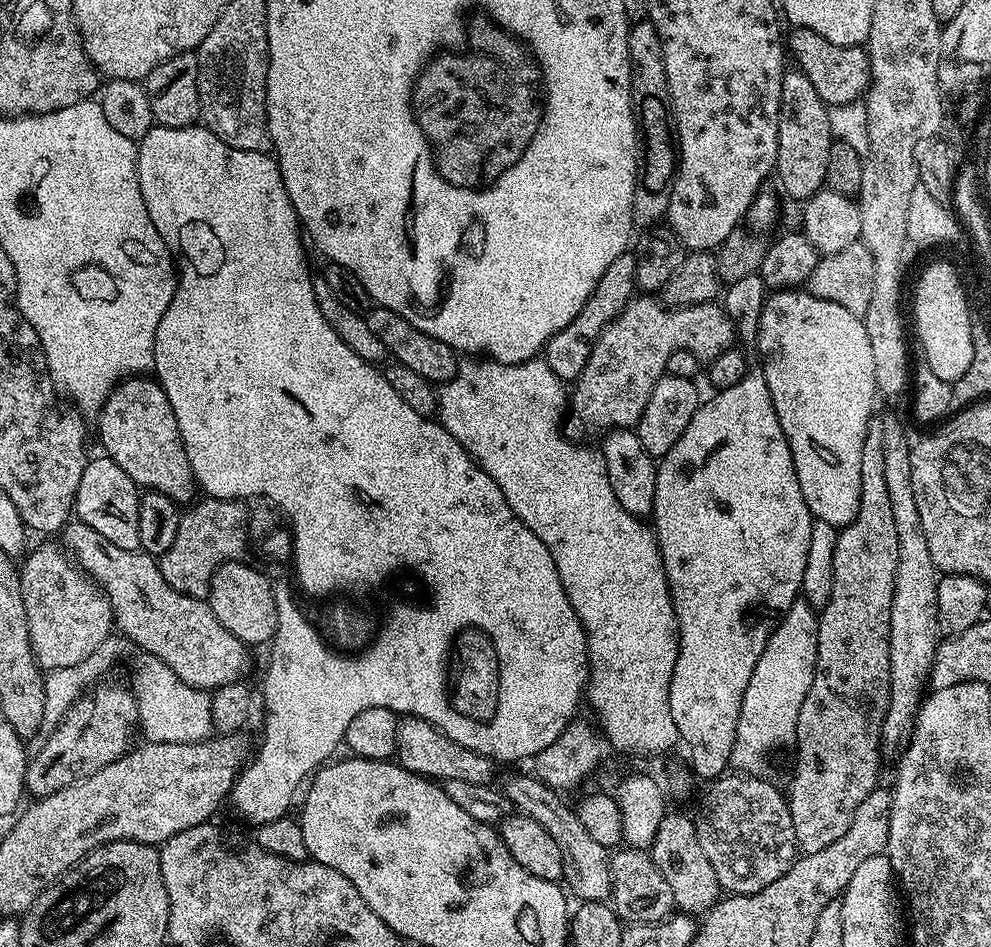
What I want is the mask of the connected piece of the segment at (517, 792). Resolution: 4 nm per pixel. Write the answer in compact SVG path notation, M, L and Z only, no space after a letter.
M533 774L510 777L502 784L502 791L519 815L534 818L534 822L542 822L542 826L549 831L550 838L558 844L558 850L562 855L561 879L569 893L582 902L607 901L612 891L609 851L587 833L586 826L582 825L582 820L578 818L575 809L564 804L559 797L561 796L559 791L542 783L539 777Z

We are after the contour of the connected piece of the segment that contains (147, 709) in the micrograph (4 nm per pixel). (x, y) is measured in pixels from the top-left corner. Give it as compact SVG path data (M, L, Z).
M137 651L132 660L132 680L130 687L136 696L140 711L139 727L144 732L144 740L150 744L174 742L175 744L197 744L213 735L210 714L211 695L203 688L186 686L166 662L162 662L149 652Z

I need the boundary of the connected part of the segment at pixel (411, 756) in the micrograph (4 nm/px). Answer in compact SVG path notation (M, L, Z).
M407 714L400 716L395 759L400 767L410 770L414 775L426 776L437 782L458 778L462 782L492 784L498 768L497 761L491 760L489 756L466 750L466 746L458 746L454 738L446 738L446 734L442 734L442 730L438 730L430 722L426 722L420 716Z

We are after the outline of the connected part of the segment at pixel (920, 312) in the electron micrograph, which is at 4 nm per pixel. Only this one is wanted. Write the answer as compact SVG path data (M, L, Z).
M955 263L932 264L920 276L916 284L916 301L912 304L916 315L916 336L920 339L922 359L946 381L957 380L970 370L970 358L974 358L973 339L970 334L970 314L963 282L956 272Z

